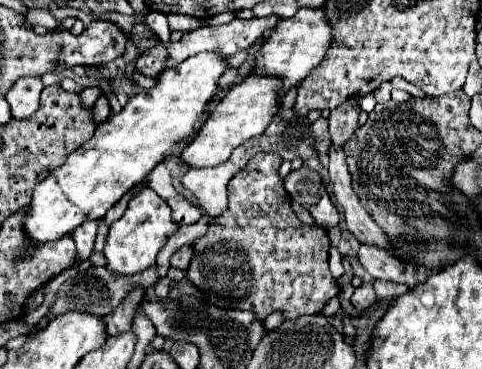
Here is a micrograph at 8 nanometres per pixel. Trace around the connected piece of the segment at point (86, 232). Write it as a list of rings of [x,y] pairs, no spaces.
[[[87,220],[85,224],[81,224],[81,228],[75,228],[71,232],[71,236],[73,236],[75,244],[77,244],[77,256],[81,260],[87,260],[91,250],[93,250],[95,236],[97,236],[97,226],[99,226],[97,220]]]

